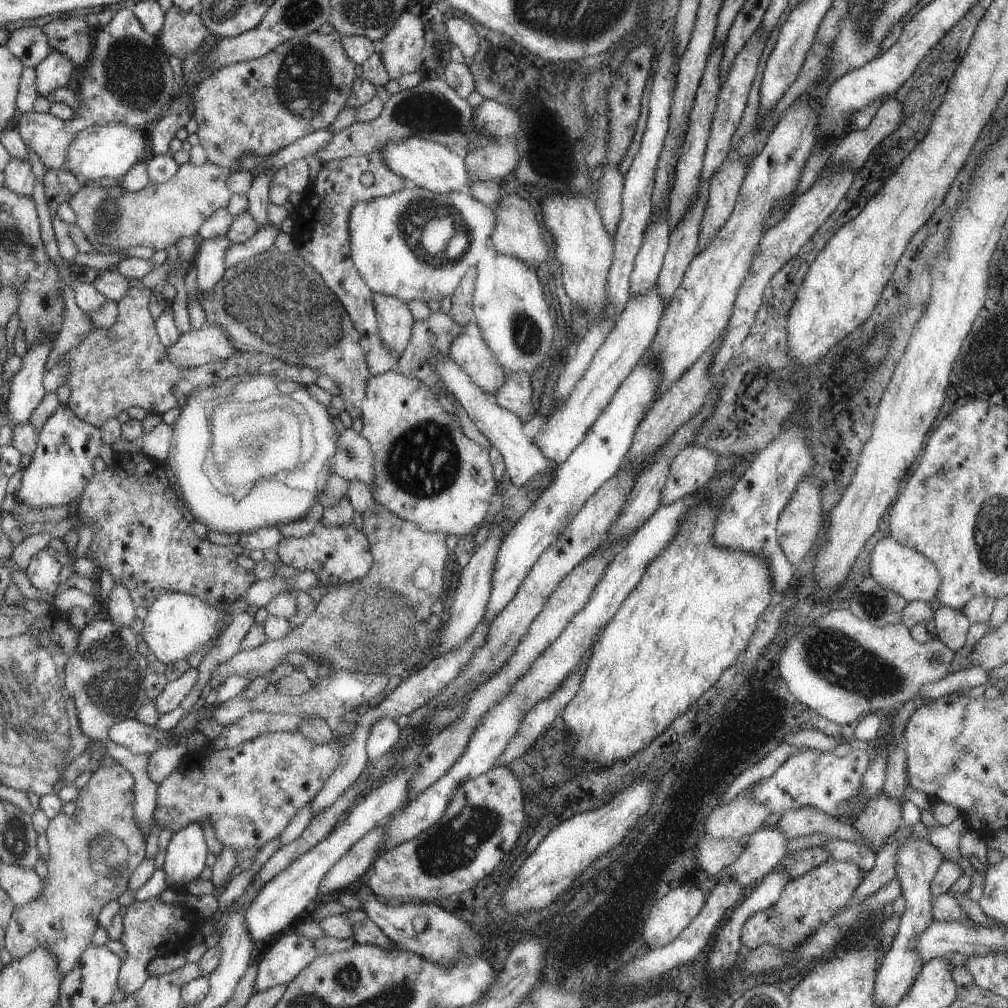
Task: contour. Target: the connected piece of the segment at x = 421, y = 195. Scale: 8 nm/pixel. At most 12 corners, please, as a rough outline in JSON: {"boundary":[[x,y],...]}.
{"boundary":[[410,184],[355,202],[374,294],[440,301],[486,258],[494,208]]}

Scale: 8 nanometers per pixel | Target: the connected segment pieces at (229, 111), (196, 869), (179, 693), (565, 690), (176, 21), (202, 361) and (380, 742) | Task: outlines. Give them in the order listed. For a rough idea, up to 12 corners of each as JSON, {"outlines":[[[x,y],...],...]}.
{"outlines":[[[314,31],[207,73],[193,118],[232,172],[344,108],[353,59]],[[199,822],[171,836],[163,865],[169,886],[200,878],[208,852]],[[190,667],[168,681],[154,702],[160,714],[179,707],[198,682]],[[592,647],[527,713],[494,767],[508,767],[545,733],[580,688]],[[176,5],[159,33],[170,56],[183,59],[212,34],[200,14]],[[206,323],[165,351],[187,369],[226,360],[236,350],[224,329]],[[382,717],[367,738],[370,761],[390,751],[401,729],[394,719]]]}

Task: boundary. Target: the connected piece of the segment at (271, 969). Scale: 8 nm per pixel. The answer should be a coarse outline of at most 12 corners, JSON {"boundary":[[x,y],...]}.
{"boundary":[[291,932],[258,958],[253,992],[292,982],[318,956]]}

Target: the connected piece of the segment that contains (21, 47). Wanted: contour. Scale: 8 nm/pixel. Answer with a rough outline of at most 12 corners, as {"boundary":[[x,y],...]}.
{"boundary":[[21,27],[7,44],[26,67],[54,50],[44,28]]}

